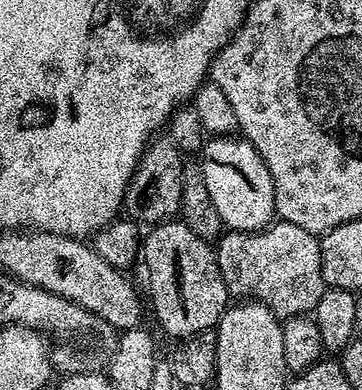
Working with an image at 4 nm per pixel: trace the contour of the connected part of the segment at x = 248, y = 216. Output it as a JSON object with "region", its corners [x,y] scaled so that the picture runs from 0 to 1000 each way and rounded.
{"region":[[[577,351],[550,390],[550,426],[561,444],[561,464],[572,464],[572,495],[583,495],[583,515],[594,536],[605,536],[613,574],[633,592],[715,595],[757,569],[760,562],[760,474],[749,464],[749,444],[715,403],[715,392],[674,351]]]}

